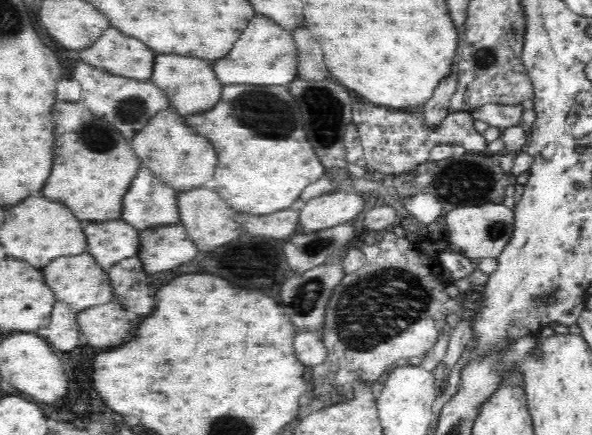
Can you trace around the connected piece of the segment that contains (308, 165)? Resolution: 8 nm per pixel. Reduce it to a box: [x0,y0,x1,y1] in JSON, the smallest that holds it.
[184,85,325,215]

